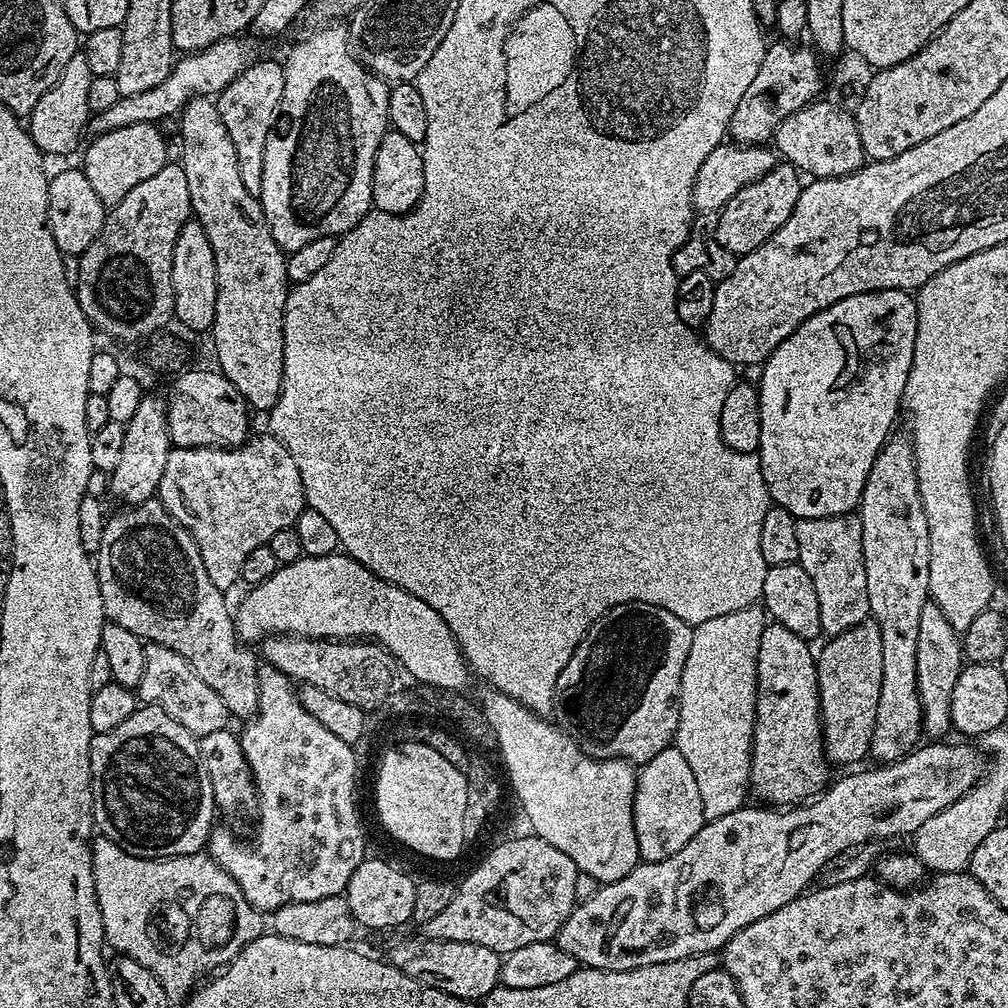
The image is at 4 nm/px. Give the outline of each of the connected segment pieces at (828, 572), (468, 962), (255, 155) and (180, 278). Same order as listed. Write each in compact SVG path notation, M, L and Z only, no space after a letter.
M859 515L797 520L799 564L814 582L818 594L820 630L831 638L869 619L866 566L862 554L862 522Z
M419 939L398 941L390 956L392 965L415 980L427 981L446 994L465 998L483 998L500 984L501 953L470 942Z
M255 59L248 68L238 74L238 78L234 78L234 82L230 82L230 86L226 86L215 97L214 103L218 114L222 118L222 126L226 126L226 134L230 134L230 142L234 142L234 154L238 154L238 174L242 174L242 183L246 185L246 190L250 190L253 194L259 194L262 190L262 166L266 158L266 138L270 138L272 127L276 125L276 118L280 115L280 103L282 102L282 90L286 90L286 74L284 73L284 65L278 59L276 60L260 60Z
M194 218L188 219L182 230L178 230L178 242L174 242L172 285L175 319L181 320L192 332L207 333L214 322L218 278L214 270L214 246L210 246L210 238L206 238L206 230L202 230L202 226Z

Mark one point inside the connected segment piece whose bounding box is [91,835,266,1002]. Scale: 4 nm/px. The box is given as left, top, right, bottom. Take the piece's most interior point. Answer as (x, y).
(182, 917)

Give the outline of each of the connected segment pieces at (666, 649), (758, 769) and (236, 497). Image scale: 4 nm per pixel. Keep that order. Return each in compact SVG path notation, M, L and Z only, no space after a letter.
M619 604L617 608L599 616L590 626L590 630L582 638L582 642L574 650L570 662L562 670L562 674L556 683L556 698L554 701L554 720L563 728L572 741L588 756L596 760L622 760L633 766L643 766L663 748L671 745L676 739L678 730L678 718L680 717L680 683L682 682L682 670L686 666L686 654L690 654L690 642L692 641L693 625L682 622L682 618L670 614L670 610L662 610L662 606L653 604Z
M775 622L765 623L760 641L758 642L758 658L756 659L756 725L750 733L752 738L752 775L750 777L750 788L756 792L757 801L768 806L800 806L813 798L819 797L824 789L829 787L828 768L830 761L824 755L824 729L820 727L820 691L818 690L818 678L816 677L816 656L811 652L809 641L801 638L798 634L790 634L786 626Z
M271 434L263 435L264 436L253 435L251 438L245 440L239 448L173 447L172 453L166 458L166 470L162 470L158 499L167 512L194 538L194 542L200 551L202 562L206 566L206 574L210 574L210 582L214 582L214 586L218 586L221 590L228 590L228 587L230 587L232 583L237 583L237 581L240 580L242 562L246 562L246 557L249 556L250 550L254 550L254 546L262 546L268 543L270 538L274 538L274 534L278 534L278 530L286 530L287 528L293 527L296 523L296 519L300 517L301 512L303 512L306 507L302 478L298 474L298 466L294 462L290 450L286 450L286 446L282 441L276 439L275 436Z

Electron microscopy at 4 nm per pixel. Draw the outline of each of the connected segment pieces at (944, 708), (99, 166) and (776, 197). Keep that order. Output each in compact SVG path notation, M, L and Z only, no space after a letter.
M935 602L922 606L918 621L918 698L924 711L924 732L929 737L940 738L944 731L952 728L950 698L954 694L954 682L958 682L960 669L966 661L962 651L962 636L942 614Z
M154 124L138 126L122 126L122 130L110 130L95 137L96 141L85 147L82 170L86 178L90 178L90 186L94 186L94 194L106 206L122 202L138 182L146 182L146 178L154 178L162 166L169 163L168 148L164 145L161 129Z
M778 162L766 175L758 178L758 182L750 182L750 186L734 194L734 198L730 198L728 205L718 213L716 237L720 245L741 257L765 244L784 225L786 218L790 218L798 202L802 187L799 175L797 165Z

